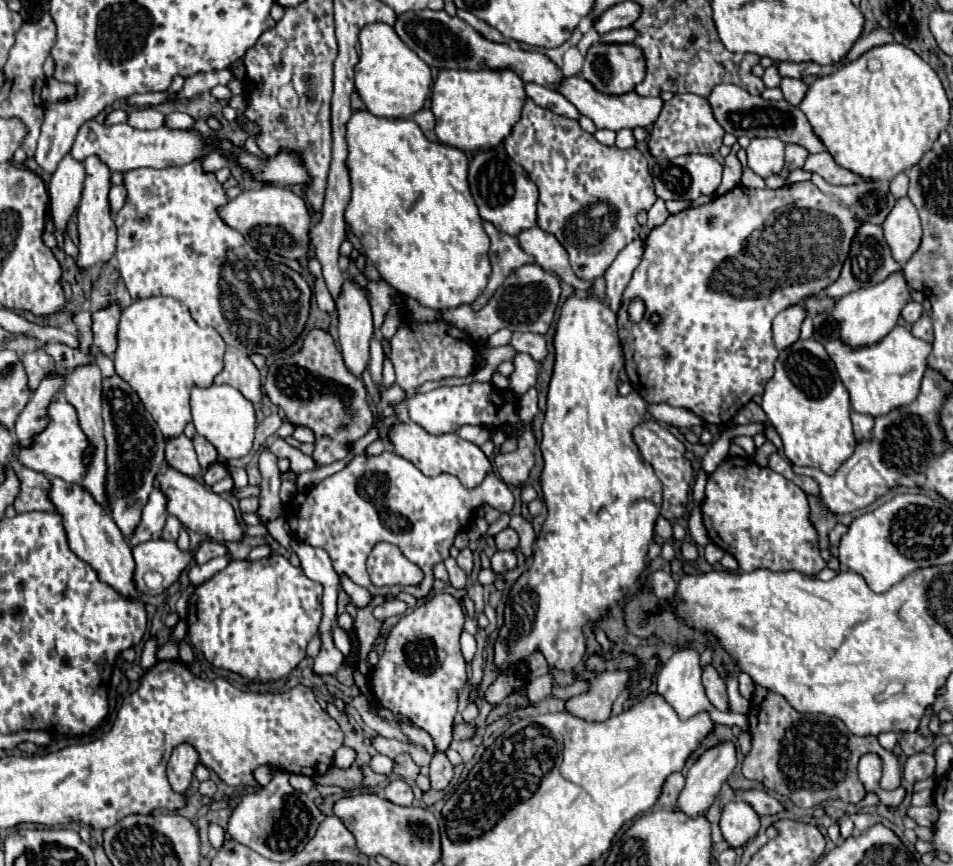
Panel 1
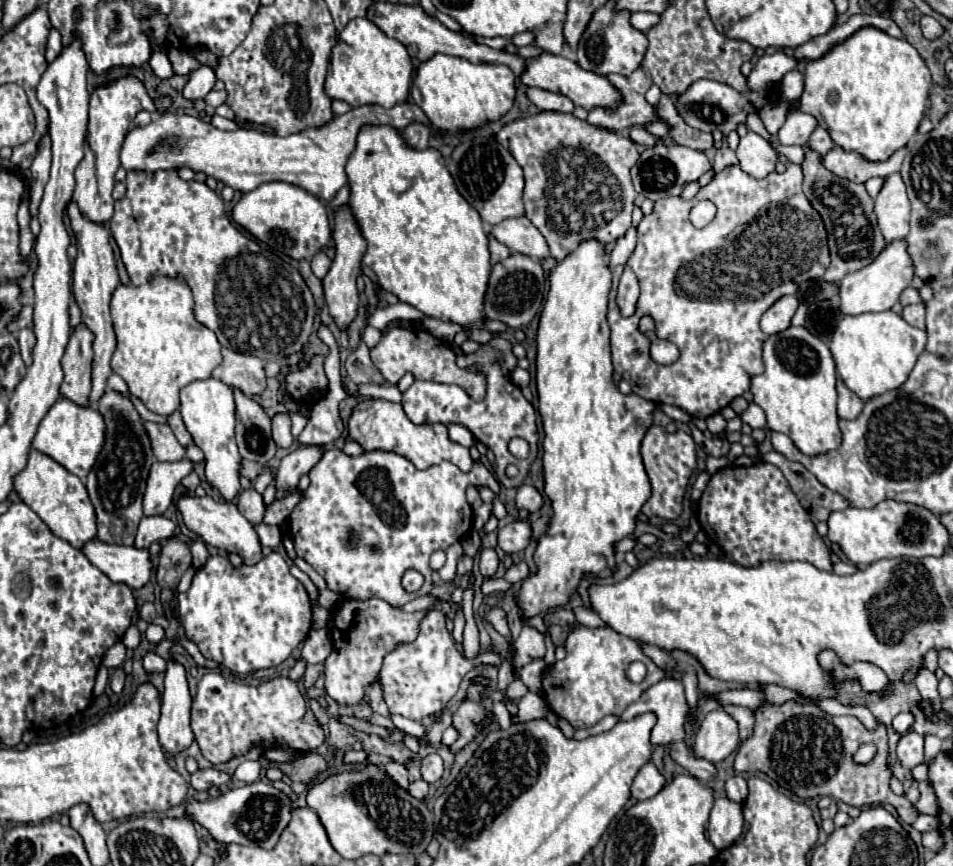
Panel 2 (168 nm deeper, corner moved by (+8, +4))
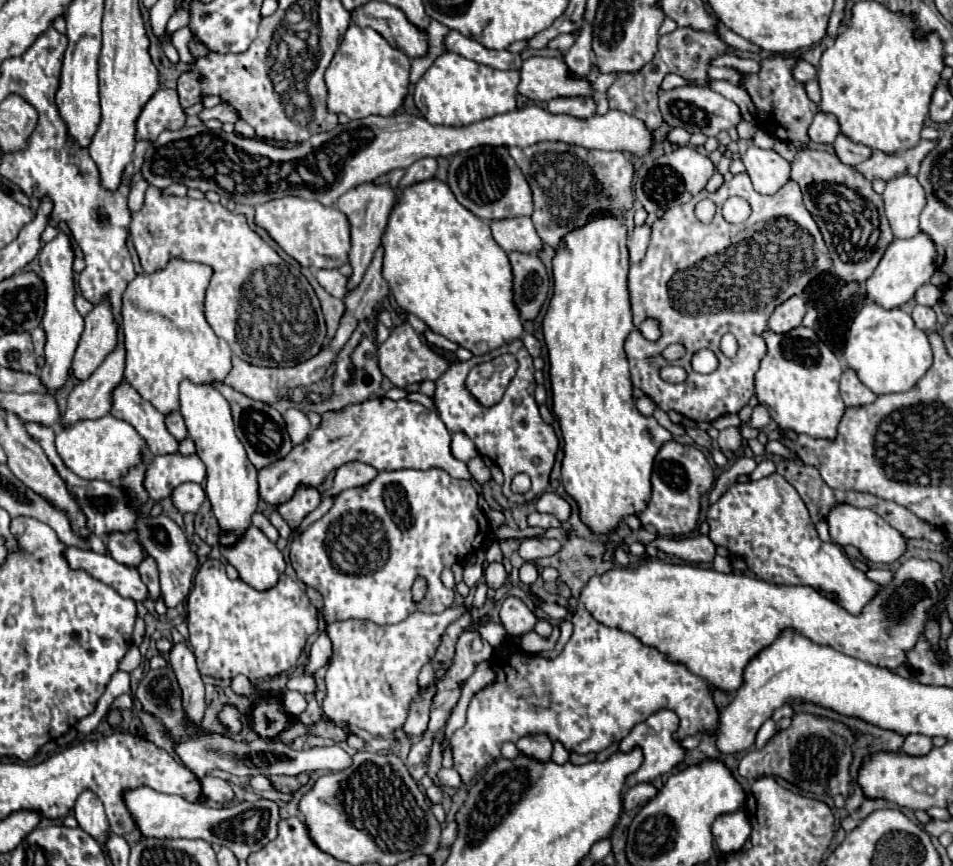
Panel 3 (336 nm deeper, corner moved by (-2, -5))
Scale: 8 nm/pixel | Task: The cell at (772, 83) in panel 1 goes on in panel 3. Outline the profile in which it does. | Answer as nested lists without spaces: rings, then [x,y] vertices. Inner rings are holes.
[[[798,59],[796,65],[792,67],[792,77],[794,77],[796,81],[800,81],[800,83],[806,83],[806,81],[810,81],[810,79],[816,77],[816,67],[812,67],[812,65],[810,65],[808,61],[804,61],[804,59]]]

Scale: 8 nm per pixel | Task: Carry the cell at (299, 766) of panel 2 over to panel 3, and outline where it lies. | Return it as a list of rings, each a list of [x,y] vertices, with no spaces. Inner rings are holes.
[[[304,773],[304,775],[298,775],[298,777],[284,777],[284,775],[278,775],[278,777],[270,777],[272,779],[272,785],[274,789],[282,791],[282,793],[294,793],[298,791],[304,783],[308,783],[310,775]]]

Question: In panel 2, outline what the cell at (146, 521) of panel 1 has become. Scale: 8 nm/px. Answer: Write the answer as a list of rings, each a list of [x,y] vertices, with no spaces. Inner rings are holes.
[[[184,458],[178,462],[154,462],[144,492],[144,516],[162,516],[172,504],[176,486],[192,472],[194,464]]]

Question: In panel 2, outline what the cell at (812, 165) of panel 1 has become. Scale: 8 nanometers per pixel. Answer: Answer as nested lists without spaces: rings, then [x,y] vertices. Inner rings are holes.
[[[836,146],[824,156],[824,166],[836,176],[848,178],[852,182],[866,182],[868,178],[874,178],[874,176],[884,178],[892,172],[898,172],[906,154],[908,154],[908,146],[896,150],[884,162],[870,162],[870,160],[864,160],[864,156],[856,156],[856,152],[844,152],[842,148]]]

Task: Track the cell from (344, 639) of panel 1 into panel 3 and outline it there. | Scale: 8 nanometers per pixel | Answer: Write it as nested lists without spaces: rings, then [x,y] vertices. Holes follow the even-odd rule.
[[[310,673],[310,675],[302,675],[302,677],[292,677],[286,685],[288,689],[296,689],[304,695],[310,695],[316,691],[316,677]]]

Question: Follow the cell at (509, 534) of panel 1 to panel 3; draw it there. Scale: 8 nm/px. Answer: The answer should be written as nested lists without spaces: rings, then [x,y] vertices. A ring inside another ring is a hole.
[[[528,537],[522,539],[518,553],[524,561],[536,561],[540,557],[550,557],[560,549],[560,541],[558,539],[546,539],[546,537]]]

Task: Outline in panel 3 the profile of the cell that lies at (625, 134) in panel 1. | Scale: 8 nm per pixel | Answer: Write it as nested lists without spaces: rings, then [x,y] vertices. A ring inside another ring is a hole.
[[[670,129],[666,135],[666,143],[676,143],[676,145],[688,145],[690,133],[686,129]]]

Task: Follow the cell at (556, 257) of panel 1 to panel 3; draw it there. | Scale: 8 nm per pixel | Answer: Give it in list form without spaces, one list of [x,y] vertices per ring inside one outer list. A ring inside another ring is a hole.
[[[514,217],[492,221],[492,235],[496,243],[504,251],[520,251],[520,253],[540,253],[544,249],[542,239],[538,237],[534,223],[530,217]]]

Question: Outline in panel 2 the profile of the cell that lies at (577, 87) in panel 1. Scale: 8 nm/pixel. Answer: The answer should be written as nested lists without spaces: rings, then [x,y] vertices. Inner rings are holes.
[[[542,52],[542,54],[526,60],[526,68],[520,74],[520,82],[526,86],[536,86],[542,90],[564,94],[576,106],[582,106],[586,110],[592,110],[594,106],[600,106],[600,108],[610,106],[616,110],[616,106],[620,104],[620,92],[604,76],[588,72],[588,70],[580,68],[576,62],[572,62],[564,56],[558,56],[558,54],[550,54],[550,52]]]

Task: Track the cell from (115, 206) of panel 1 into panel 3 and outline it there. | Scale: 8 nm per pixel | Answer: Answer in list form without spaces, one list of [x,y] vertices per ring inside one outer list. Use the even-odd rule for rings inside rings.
[[[142,179],[142,181],[138,181],[138,183],[130,189],[130,195],[128,195],[128,209],[130,209],[130,211],[138,211],[138,209],[142,207],[146,187],[148,187],[148,183]]]

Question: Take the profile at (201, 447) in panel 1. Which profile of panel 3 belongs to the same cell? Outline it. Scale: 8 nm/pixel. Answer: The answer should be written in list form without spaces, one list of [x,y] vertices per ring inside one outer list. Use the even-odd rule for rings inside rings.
[[[178,411],[166,415],[166,427],[168,427],[168,431],[170,431],[178,441],[182,441],[182,439],[188,437],[188,431],[186,431],[186,425],[184,425],[184,417],[182,417]]]

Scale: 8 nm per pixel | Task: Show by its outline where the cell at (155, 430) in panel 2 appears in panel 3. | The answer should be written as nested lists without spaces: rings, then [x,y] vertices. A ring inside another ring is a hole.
[[[126,381],[114,389],[112,397],[112,415],[130,423],[140,437],[146,441],[150,455],[174,455],[178,453],[178,441],[170,437],[164,415],[156,411],[156,407],[144,401]]]

